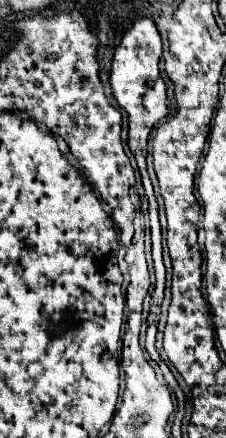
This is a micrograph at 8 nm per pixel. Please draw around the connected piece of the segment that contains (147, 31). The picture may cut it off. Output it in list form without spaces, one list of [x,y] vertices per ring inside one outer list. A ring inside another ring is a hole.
[[[136,20],[132,28],[122,36],[120,44],[114,50],[112,70],[110,70],[110,86],[112,94],[120,108],[128,112],[128,146],[138,162],[140,174],[146,172],[146,144],[148,134],[154,122],[168,116],[166,106],[166,84],[158,72],[158,60],[162,56],[162,40],[158,28],[152,20]]]

